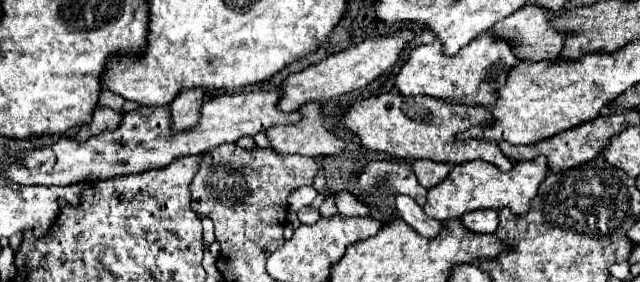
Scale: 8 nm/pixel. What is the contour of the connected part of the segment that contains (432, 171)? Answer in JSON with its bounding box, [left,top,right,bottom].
[413,159,451,189]

